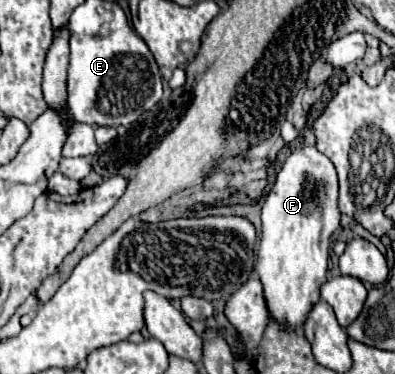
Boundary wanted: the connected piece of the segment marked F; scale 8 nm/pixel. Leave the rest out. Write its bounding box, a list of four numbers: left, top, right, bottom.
[256,145,338,327]

